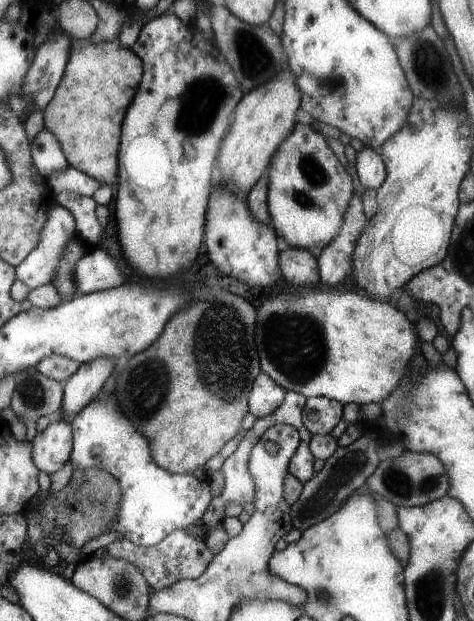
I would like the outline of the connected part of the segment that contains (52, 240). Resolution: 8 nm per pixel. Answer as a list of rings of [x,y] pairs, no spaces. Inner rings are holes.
[[[55,205],[42,228],[39,246],[18,266],[18,281],[27,283],[32,290],[53,282],[68,244],[76,234],[73,212]]]

